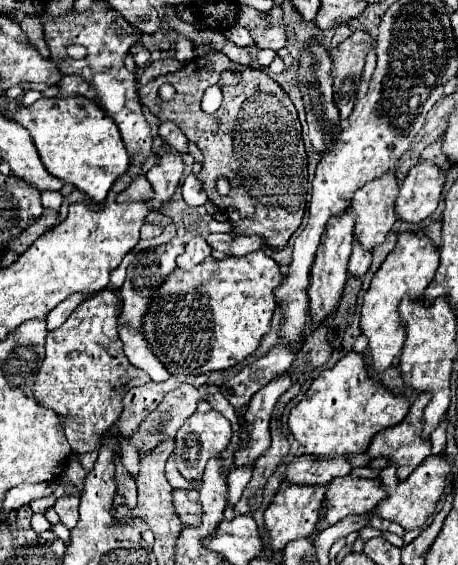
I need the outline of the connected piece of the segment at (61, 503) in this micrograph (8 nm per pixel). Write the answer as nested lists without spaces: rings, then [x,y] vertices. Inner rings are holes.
[[[62,496],[56,500],[54,510],[58,512],[66,528],[74,528],[78,522],[78,496]]]

